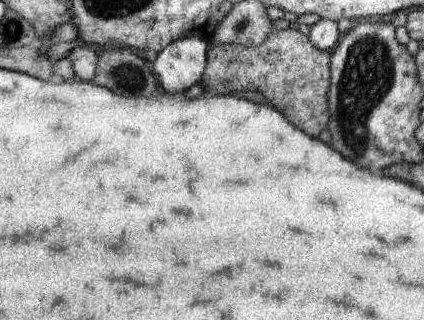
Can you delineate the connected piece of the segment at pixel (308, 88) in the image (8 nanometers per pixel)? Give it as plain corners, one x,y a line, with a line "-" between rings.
298,29
271,30
260,46
240,46
235,44
214,45
207,52
207,63
201,79
204,96
226,96
233,92
246,90
260,92
288,122
296,124
308,136
317,138
328,124
328,86
330,86
331,52
322,52
312,46
309,37

